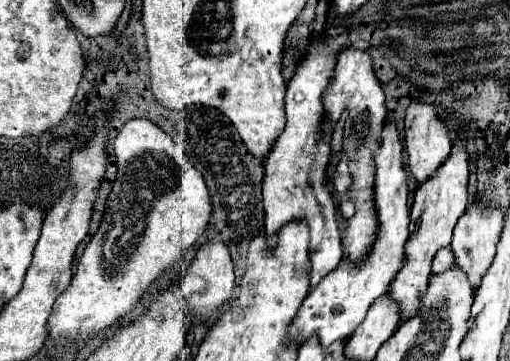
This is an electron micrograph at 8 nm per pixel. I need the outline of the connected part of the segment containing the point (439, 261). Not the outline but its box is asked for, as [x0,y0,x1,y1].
[431,248,453,274]

